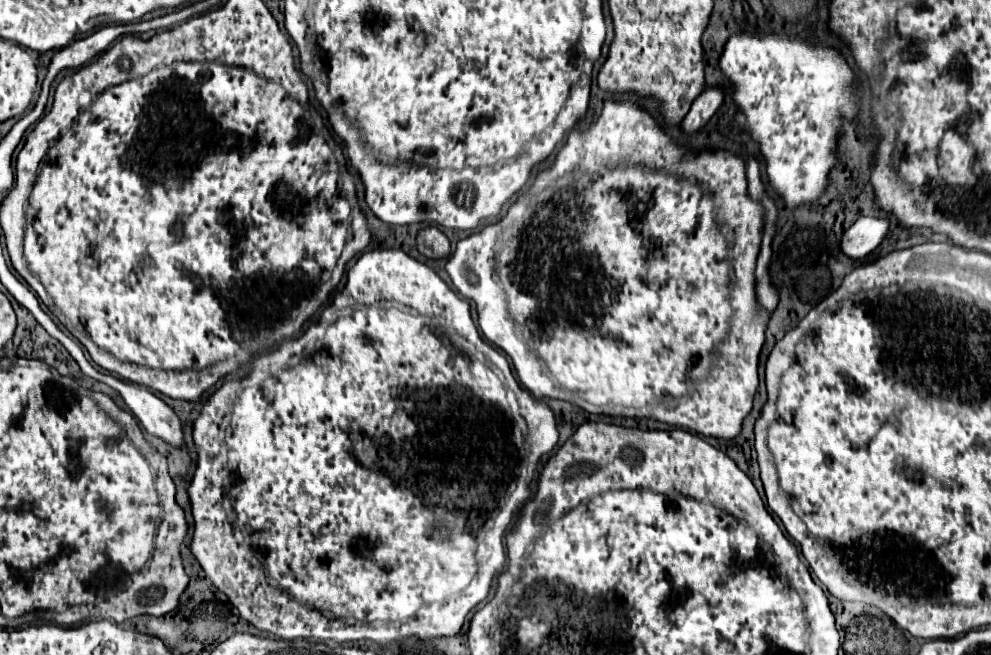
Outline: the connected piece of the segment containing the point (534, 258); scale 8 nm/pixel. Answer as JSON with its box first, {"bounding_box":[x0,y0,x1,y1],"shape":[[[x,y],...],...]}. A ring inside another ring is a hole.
{"bounding_box":[444,100,770,440],"shape":[[[606,100],[602,114],[598,116],[596,122],[592,122],[586,130],[574,128],[568,132],[568,138],[566,138],[564,146],[560,148],[560,152],[556,154],[554,164],[550,168],[538,172],[532,188],[526,192],[526,196],[524,194],[518,196],[518,200],[510,206],[508,214],[500,222],[488,224],[480,232],[468,236],[468,238],[462,238],[456,244],[456,250],[452,252],[452,256],[444,268],[446,268],[452,284],[456,286],[458,294],[464,296],[466,300],[476,302],[478,326],[480,326],[484,338],[488,342],[492,342],[494,346],[502,348],[510,356],[520,382],[534,398],[538,398],[538,400],[540,398],[559,399],[568,401],[591,414],[648,418],[672,424],[672,426],[688,428],[702,436],[732,440],[742,432],[742,422],[752,410],[752,400],[758,390],[758,356],[764,346],[764,340],[766,340],[764,334],[766,334],[768,320],[770,320],[770,312],[764,308],[760,310],[756,292],[754,292],[754,270],[762,238],[764,208],[758,200],[750,198],[748,182],[746,182],[746,164],[736,152],[710,150],[691,155],[689,151],[690,148],[678,146],[664,132],[664,128],[644,108],[638,106],[636,100]],[[668,173],[686,173],[686,178],[678,178],[678,176]],[[690,181],[698,181],[699,184]],[[714,204],[720,223],[732,228],[735,233],[736,257],[732,258],[732,262],[728,256],[730,244],[714,216]],[[550,222],[552,222],[552,226],[558,222],[558,236],[548,236]],[[730,270],[734,270],[731,306]],[[526,344],[534,350],[528,352]]]}

